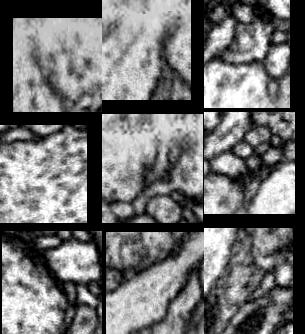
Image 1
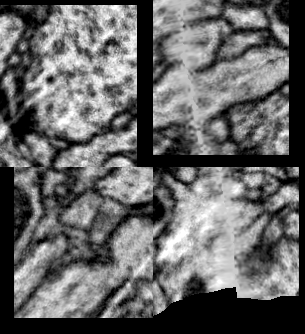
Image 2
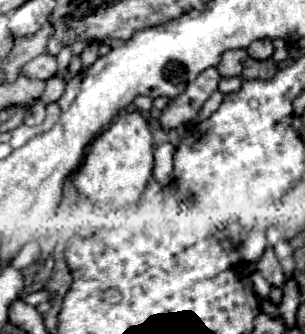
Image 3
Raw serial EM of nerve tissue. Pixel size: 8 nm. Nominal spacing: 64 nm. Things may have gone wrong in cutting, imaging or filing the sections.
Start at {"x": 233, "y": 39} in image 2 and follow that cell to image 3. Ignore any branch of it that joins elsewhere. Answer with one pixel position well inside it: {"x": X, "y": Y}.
{"x": 231, "y": 65}

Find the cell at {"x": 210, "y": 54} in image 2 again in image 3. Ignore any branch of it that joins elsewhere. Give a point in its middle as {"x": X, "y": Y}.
{"x": 263, "y": 49}

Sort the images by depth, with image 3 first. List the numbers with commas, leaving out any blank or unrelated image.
3, 1, 2

